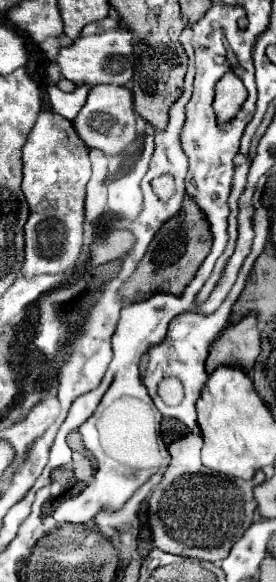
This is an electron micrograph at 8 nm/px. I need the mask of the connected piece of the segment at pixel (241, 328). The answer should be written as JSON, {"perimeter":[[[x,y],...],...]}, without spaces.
{"perimeter":[[[248,314],[238,324],[228,326],[214,340],[206,370],[212,374],[218,366],[240,366],[246,374],[252,370],[260,354],[260,338],[256,328],[256,316]]]}

